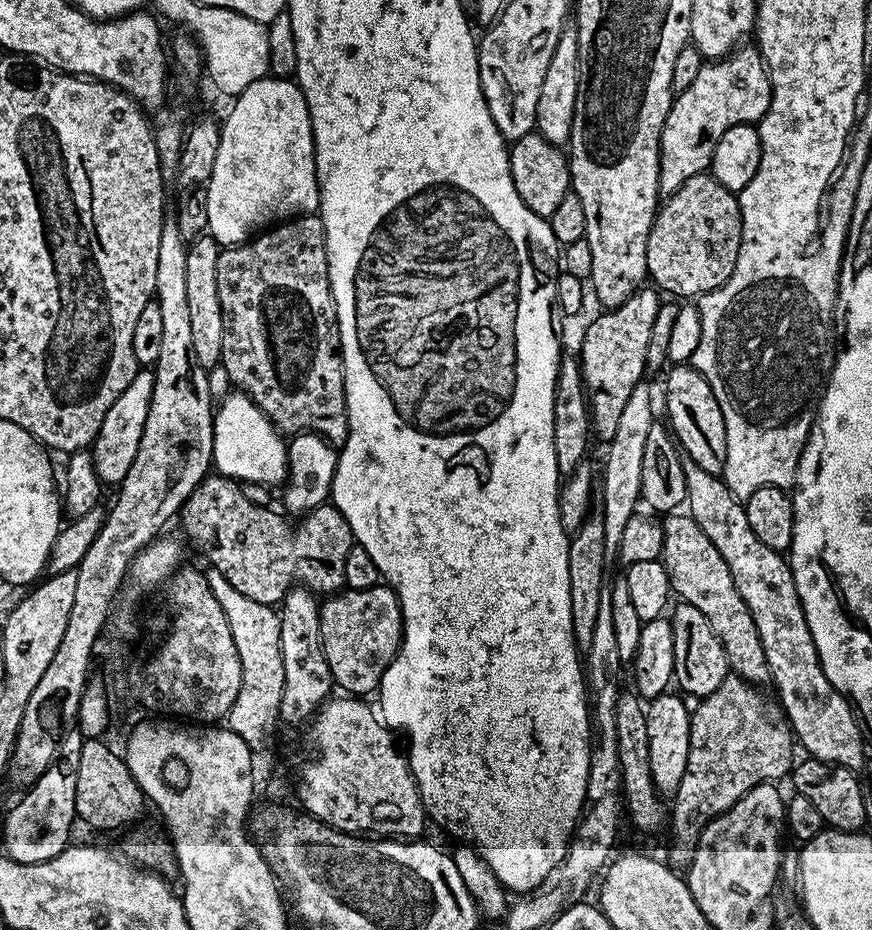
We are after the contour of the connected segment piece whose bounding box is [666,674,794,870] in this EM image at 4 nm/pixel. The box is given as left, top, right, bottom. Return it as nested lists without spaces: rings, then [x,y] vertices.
[[[729,674],[724,679],[722,686],[718,686],[718,690],[714,690],[710,695],[703,697],[699,701],[697,708],[691,709],[692,721],[690,722],[690,758],[686,758],[686,774],[682,774],[682,782],[678,782],[678,790],[675,796],[670,800],[670,829],[672,828],[672,845],[668,848],[668,856],[666,860],[673,869],[684,870],[691,864],[696,847],[700,841],[700,835],[705,826],[716,816],[721,816],[726,810],[730,810],[730,806],[734,806],[734,802],[738,802],[738,798],[742,798],[742,794],[749,792],[754,786],[759,784],[767,784],[769,782],[780,782],[780,779],[787,777],[794,767],[794,759],[792,760],[792,744],[794,748],[794,733],[787,719],[772,721],[772,716],[768,713],[768,704],[759,696],[757,689],[744,680],[741,676]]]

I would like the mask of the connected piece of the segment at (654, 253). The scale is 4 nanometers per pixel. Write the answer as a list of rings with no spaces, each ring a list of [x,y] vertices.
[[[710,174],[690,178],[674,195],[659,205],[656,220],[646,242],[646,266],[651,283],[661,293],[672,296],[693,296],[699,298],[705,292],[714,290],[734,274],[734,262],[738,262],[738,250],[742,238],[742,214],[737,193],[726,190]]]

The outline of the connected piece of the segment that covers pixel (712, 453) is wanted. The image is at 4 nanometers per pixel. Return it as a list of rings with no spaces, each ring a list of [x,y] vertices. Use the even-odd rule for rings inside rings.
[[[691,363],[669,367],[667,372],[668,385],[664,388],[668,395],[666,424],[680,452],[698,462],[698,466],[702,466],[706,474],[723,477],[726,462],[726,422],[722,422],[722,406],[718,406],[718,398],[714,398],[710,382],[706,382],[706,378],[702,378],[702,374]]]

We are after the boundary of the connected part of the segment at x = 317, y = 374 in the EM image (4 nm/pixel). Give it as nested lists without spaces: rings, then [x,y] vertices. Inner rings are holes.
[[[319,215],[298,216],[242,244],[221,247],[218,254],[218,298],[224,315],[220,364],[231,387],[249,396],[281,434],[301,431],[300,408],[316,408],[315,431],[325,438],[336,436],[335,443],[342,446],[348,437],[344,358],[340,350],[336,303],[328,277],[326,234]]]

